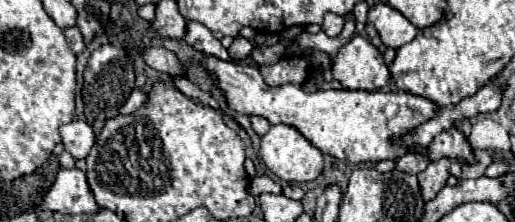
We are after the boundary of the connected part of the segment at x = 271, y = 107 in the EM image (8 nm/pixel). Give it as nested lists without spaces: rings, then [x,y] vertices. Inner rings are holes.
[[[214,56],[200,60],[202,68],[216,80],[216,86],[226,96],[228,106],[246,116],[262,116],[270,124],[294,126],[322,154],[330,154],[346,162],[380,162],[396,160],[406,150],[392,138],[410,132],[424,120],[438,114],[436,104],[408,92],[366,92],[366,90],[320,90],[304,92],[294,84],[270,88],[256,66],[240,62],[224,62]]]

